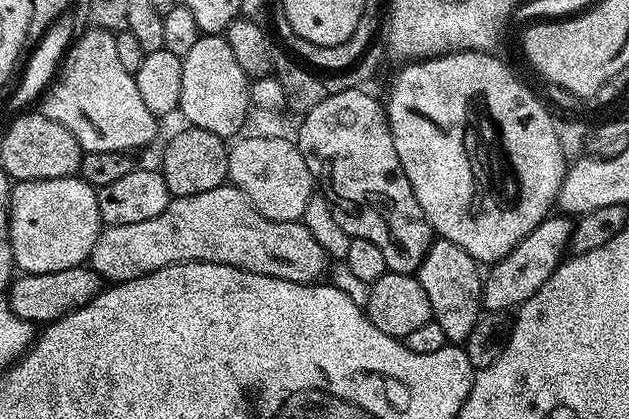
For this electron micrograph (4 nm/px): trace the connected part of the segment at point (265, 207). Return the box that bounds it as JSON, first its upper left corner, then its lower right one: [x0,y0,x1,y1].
[228,138,316,221]

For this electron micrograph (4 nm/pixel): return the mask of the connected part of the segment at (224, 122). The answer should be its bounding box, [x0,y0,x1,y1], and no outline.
[179,34,250,137]

